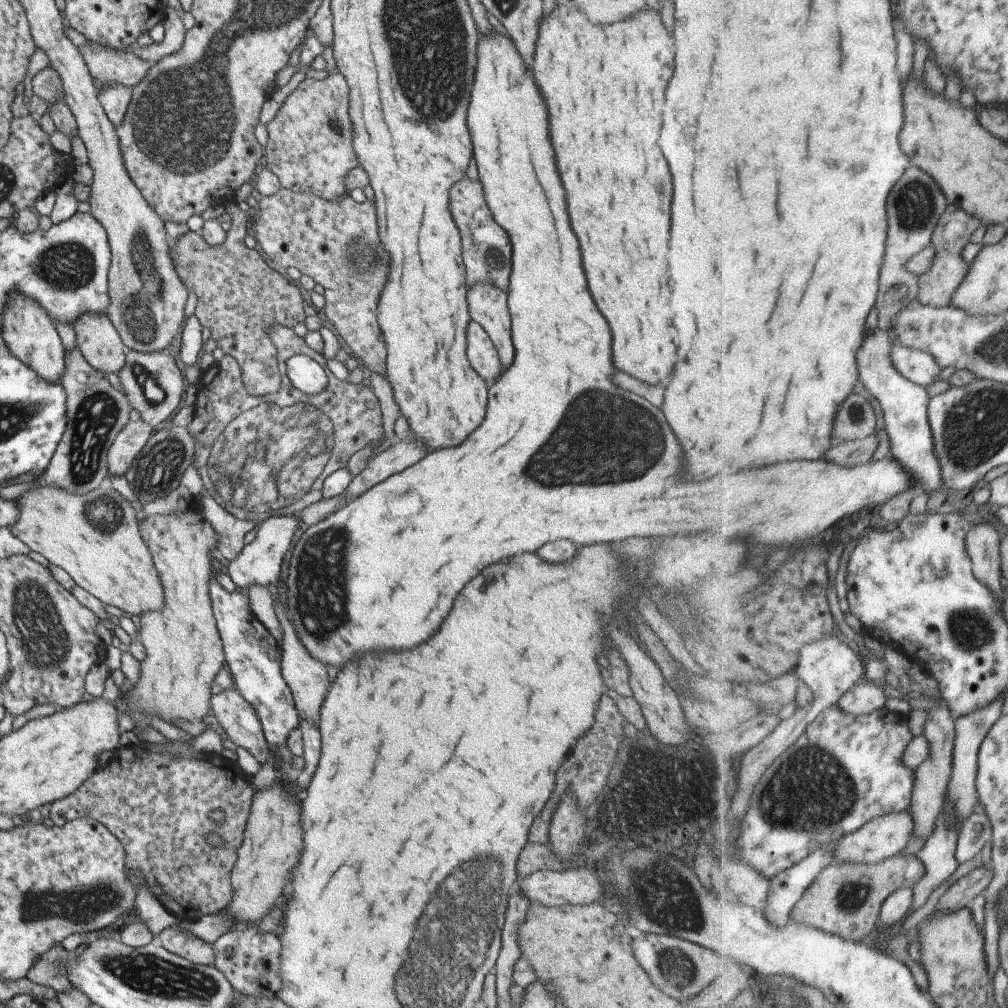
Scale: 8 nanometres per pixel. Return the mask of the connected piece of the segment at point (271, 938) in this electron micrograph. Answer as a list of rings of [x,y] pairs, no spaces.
[[[251,925],[223,933],[211,945],[214,967],[226,976],[235,992],[255,998],[277,998],[276,994],[282,984],[278,975],[281,945],[275,934],[264,933],[257,926]]]

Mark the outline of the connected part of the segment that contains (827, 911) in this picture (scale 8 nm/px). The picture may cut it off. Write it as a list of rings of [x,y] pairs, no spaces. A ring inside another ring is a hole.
[[[887,860],[877,864],[831,863],[805,891],[792,910],[793,921],[840,936],[848,941],[863,940],[880,920],[884,900],[902,886],[887,886]]]

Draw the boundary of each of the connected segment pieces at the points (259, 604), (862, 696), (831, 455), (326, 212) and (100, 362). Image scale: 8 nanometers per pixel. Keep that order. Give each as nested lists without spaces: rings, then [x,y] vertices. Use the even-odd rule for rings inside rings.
[[[249,585],[247,598],[255,618],[267,629],[277,644],[282,641],[282,630],[272,608],[272,590],[269,586]]]
[[[861,680],[849,689],[838,702],[838,707],[853,716],[861,716],[883,708],[887,702],[883,682]]]
[[[875,436],[863,440],[845,441],[837,448],[831,448],[827,452],[827,460],[844,467],[856,467],[866,465],[875,450],[877,450],[879,440]]]
[[[282,186],[271,196],[262,197],[258,205],[259,217],[255,228],[250,230],[258,251],[281,268],[297,268],[301,275],[310,276],[324,289],[324,307],[320,311],[322,317],[331,319],[333,328],[347,348],[361,360],[361,364],[385,380],[386,348],[380,328],[377,327],[376,308],[389,274],[390,256],[378,237],[374,202],[366,200],[357,203],[348,194],[331,200],[322,199],[315,193],[294,193]]]
[[[85,311],[73,322],[75,346],[89,366],[103,374],[116,374],[127,349],[106,313]]]

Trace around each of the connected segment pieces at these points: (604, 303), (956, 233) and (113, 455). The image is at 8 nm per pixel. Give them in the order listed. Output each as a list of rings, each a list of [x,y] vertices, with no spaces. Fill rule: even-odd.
[[[555,5],[555,7],[538,23],[538,31],[535,41],[534,58],[531,64],[534,81],[541,88],[543,100],[547,104],[549,112],[549,134],[551,134],[551,144],[555,150],[555,160],[557,160],[557,170],[567,194],[567,210],[571,218],[571,228],[577,234],[577,242],[581,248],[581,262],[587,278],[587,288],[589,294],[595,300],[597,310],[605,316],[613,342],[611,342],[611,354],[613,354],[613,364],[619,372],[627,372],[635,376],[641,382],[655,384],[667,376],[675,364],[675,346],[671,338],[671,312],[669,312],[669,284],[667,284],[667,230],[669,230],[669,200],[671,200],[671,178],[667,170],[667,162],[655,142],[659,128],[661,128],[661,106],[663,106],[663,92],[667,86],[667,80],[671,76],[673,68],[673,38],[665,30],[665,26],[659,20],[659,14],[655,10],[643,10],[637,12],[625,20],[616,23],[595,24],[592,23],[586,14],[575,8],[565,5]]]
[[[950,203],[944,215],[940,218],[939,224],[935,227],[935,233],[932,236],[933,246],[936,252],[934,261],[931,263],[929,270],[919,276],[920,289],[917,299],[925,306],[934,306],[937,308],[948,307],[952,304],[953,295],[964,282],[970,265],[963,258],[963,250],[967,244],[973,244],[973,233],[977,232],[981,225],[985,224],[982,220],[975,219],[961,207]]]
[[[139,419],[136,422],[128,422],[115,436],[114,441],[106,454],[106,467],[108,478],[124,476],[133,458],[139,454],[139,450],[145,446],[147,439],[155,428]]]

